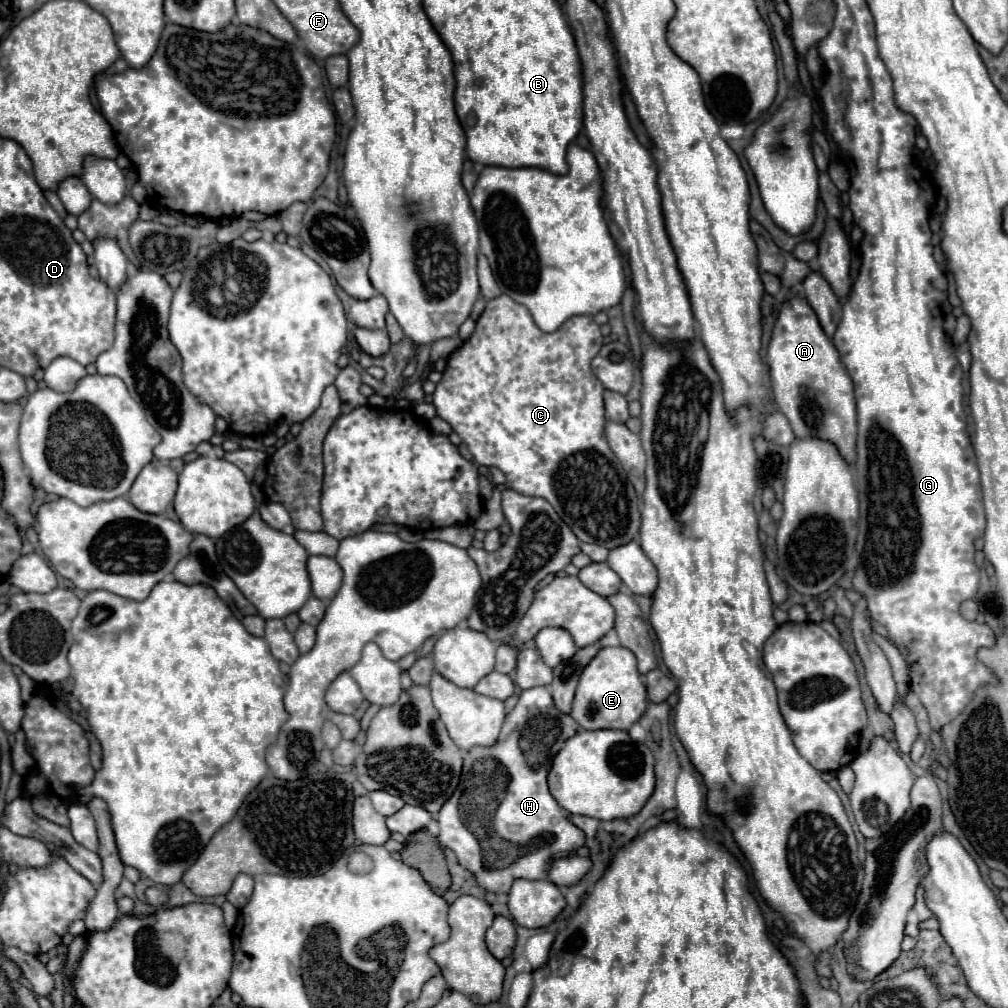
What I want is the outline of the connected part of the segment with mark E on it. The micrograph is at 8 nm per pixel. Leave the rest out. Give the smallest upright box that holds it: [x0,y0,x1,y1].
[571,646,647,730]

